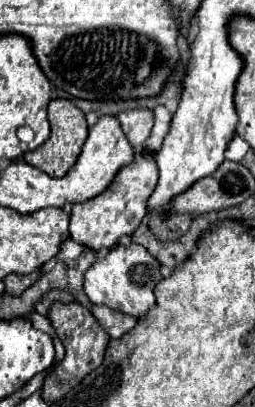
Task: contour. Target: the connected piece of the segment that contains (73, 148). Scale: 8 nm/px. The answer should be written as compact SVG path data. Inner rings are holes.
M52 99L50 105L48 105L48 119L50 119L50 127L52 127L52 133L48 137L46 143L42 143L38 149L34 151L26 151L24 153L24 161L46 171L48 175L54 175L54 177L64 177L68 173L68 169L76 163L80 151L82 151L82 145L86 141L86 135L88 135L88 125L86 125L86 117L84 113L68 99Z

